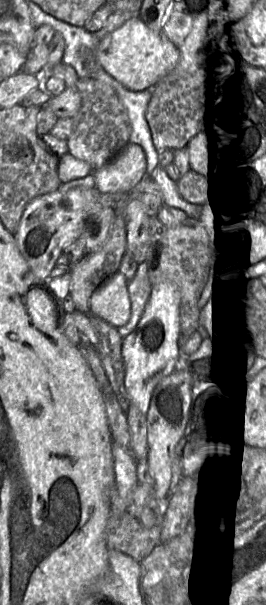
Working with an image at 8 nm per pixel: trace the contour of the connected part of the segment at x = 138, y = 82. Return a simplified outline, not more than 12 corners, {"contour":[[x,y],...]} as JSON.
{"contour":[[133,16],[95,60],[126,90],[151,90],[179,51]]}

